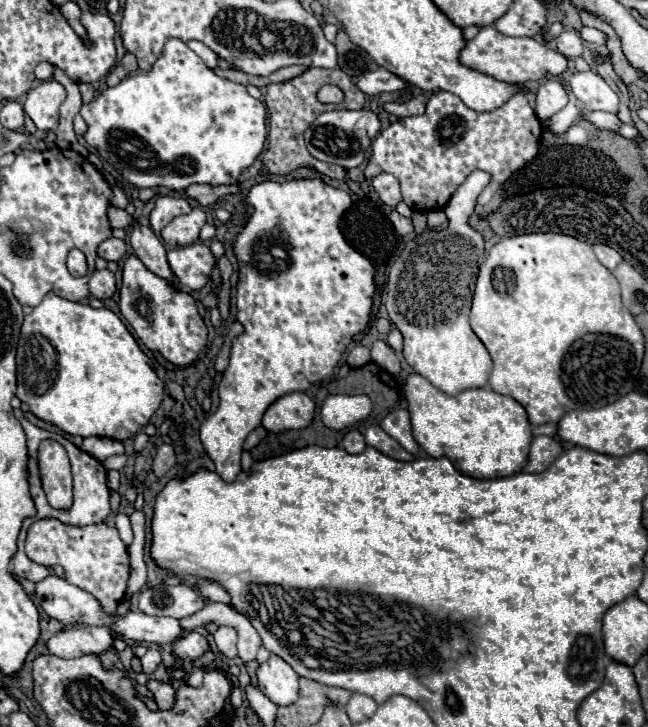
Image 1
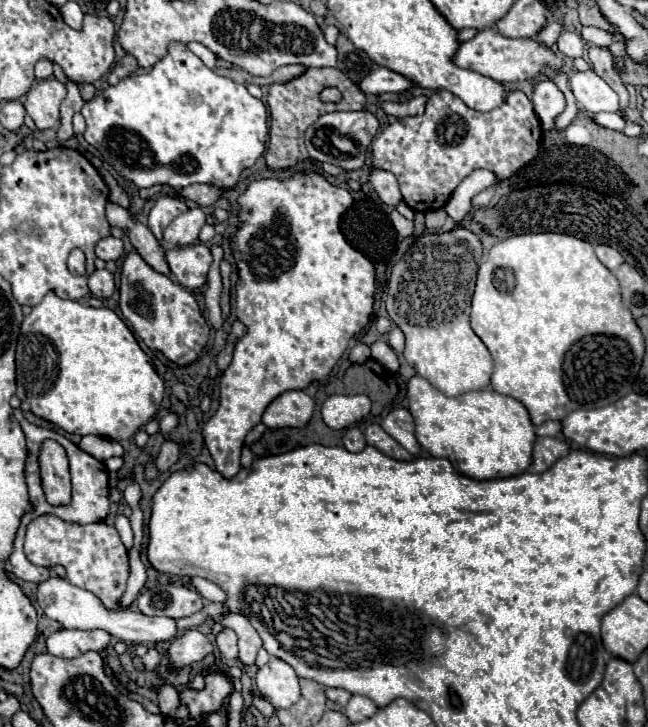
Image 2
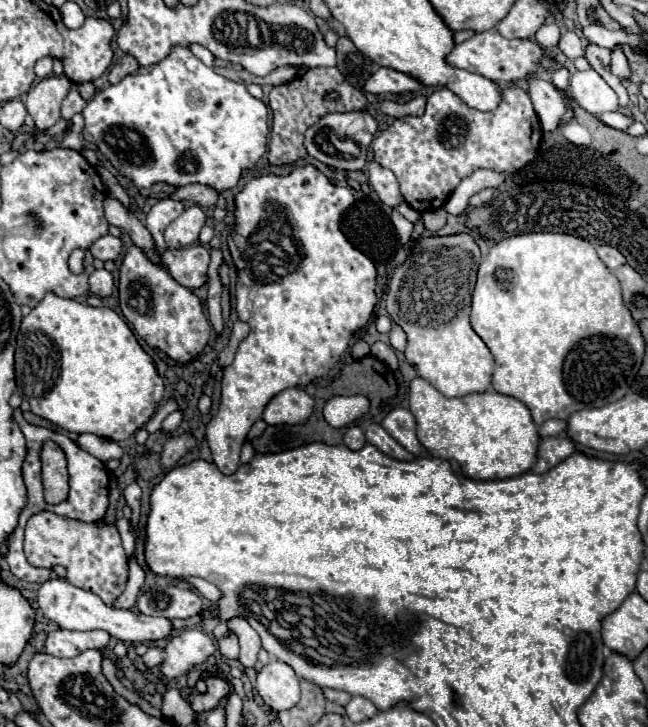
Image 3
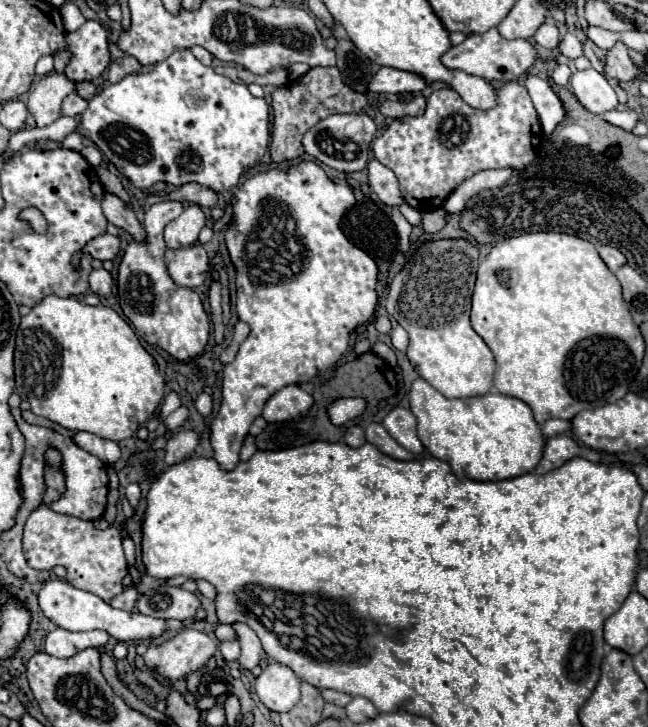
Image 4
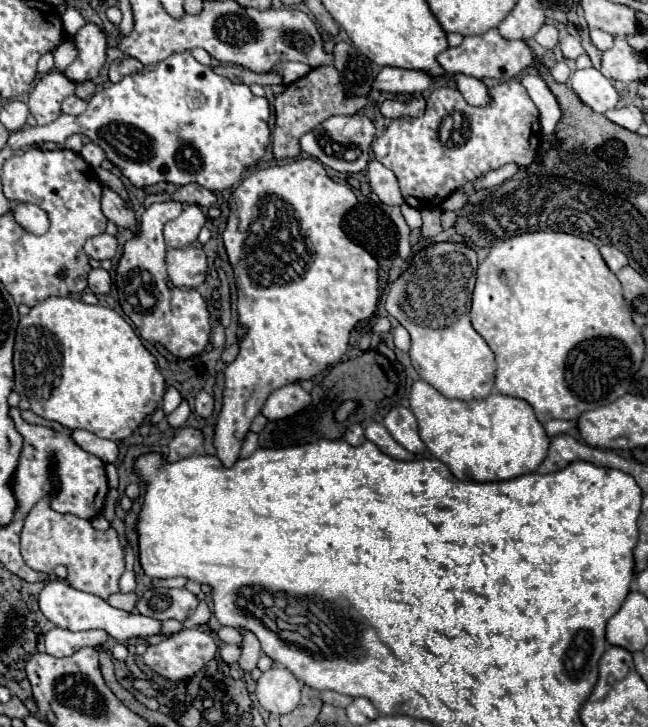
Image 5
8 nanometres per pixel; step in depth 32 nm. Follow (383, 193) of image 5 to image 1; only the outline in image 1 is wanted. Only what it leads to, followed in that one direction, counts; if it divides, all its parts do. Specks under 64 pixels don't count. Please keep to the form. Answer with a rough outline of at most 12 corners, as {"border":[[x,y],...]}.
{"border":[[392,174],[372,178],[380,200],[392,208],[402,200],[400,184]]}

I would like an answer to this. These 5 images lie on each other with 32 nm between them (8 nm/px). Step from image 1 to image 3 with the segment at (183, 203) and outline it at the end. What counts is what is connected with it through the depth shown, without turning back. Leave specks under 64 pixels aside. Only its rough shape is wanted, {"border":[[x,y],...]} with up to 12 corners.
{"border":[[164,198],[146,214],[158,256],[166,250],[164,228],[184,212],[184,204]]}

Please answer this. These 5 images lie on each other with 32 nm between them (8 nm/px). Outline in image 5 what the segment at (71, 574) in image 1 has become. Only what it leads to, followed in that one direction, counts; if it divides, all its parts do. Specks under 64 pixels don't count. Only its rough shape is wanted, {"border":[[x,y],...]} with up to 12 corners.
{"border":[[40,500],[20,534],[36,572],[104,600],[118,592],[124,554],[114,528]]}

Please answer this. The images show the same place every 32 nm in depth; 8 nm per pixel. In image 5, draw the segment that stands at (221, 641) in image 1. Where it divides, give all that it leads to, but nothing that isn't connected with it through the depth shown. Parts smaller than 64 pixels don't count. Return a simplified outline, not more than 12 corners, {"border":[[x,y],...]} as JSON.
{"border":[[232,644],[220,648],[220,660],[224,664],[236,664],[240,648]]}

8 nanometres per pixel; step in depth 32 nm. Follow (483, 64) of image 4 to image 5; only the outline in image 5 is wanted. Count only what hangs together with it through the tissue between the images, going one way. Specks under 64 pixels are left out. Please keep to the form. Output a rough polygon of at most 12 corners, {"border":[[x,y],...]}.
{"border":[[496,28],[436,56],[446,76],[510,80],[532,64]]}

